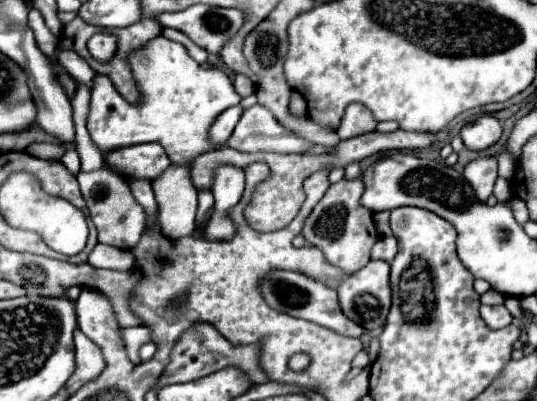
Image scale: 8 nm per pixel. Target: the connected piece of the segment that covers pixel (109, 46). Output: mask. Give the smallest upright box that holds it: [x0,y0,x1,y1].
[87,31,117,61]

